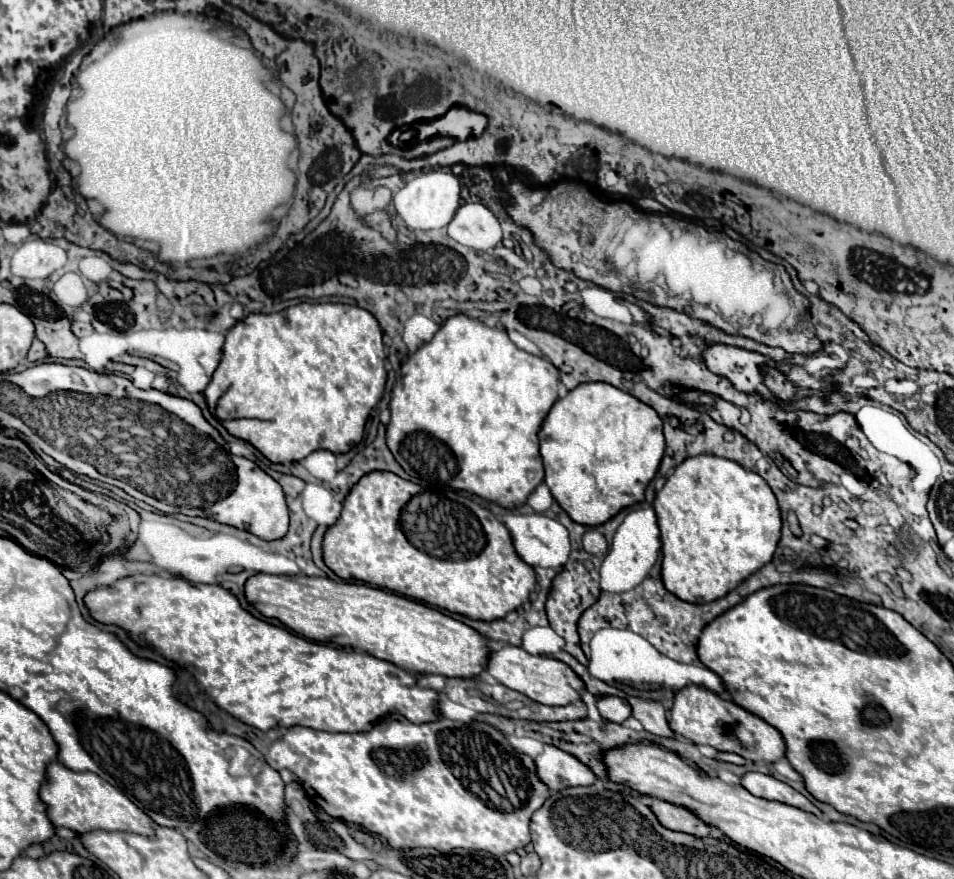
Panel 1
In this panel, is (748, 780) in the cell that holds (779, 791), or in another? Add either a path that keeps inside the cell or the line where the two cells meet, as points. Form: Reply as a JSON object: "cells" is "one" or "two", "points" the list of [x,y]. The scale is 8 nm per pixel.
{"cells":"one","points":[[770,784]]}

